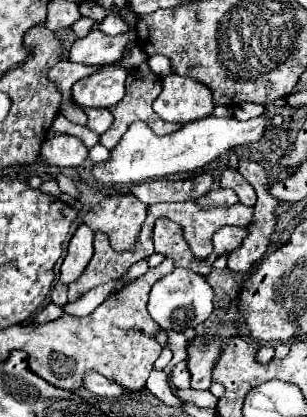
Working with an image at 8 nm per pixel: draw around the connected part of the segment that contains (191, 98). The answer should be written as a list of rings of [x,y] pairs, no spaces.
[[[169,75],[163,79],[163,91],[153,101],[153,111],[163,121],[191,123],[209,117],[213,111],[211,89],[191,77]]]

